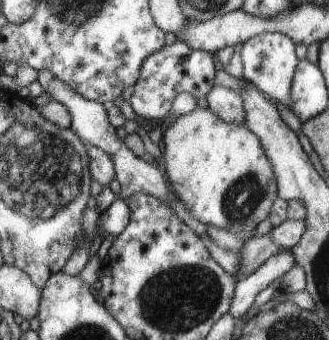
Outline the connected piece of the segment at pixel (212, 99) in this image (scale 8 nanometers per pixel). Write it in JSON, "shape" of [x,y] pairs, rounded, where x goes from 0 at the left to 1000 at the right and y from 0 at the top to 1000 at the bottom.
{"shape":[[[650,250],[635,276],[626,276],[632,309],[672,353],[696,365],[748,365],[745,312],[739,288],[720,271],[684,259],[684,253]]]}

